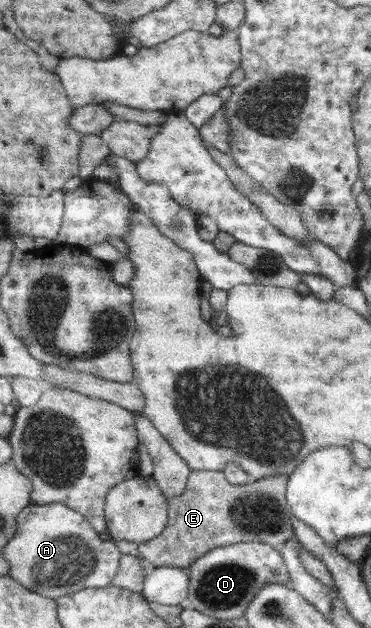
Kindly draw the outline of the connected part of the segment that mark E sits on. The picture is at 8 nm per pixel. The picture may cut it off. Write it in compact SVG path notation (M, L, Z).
M192 470L184 492L178 497L166 498L167 523L162 533L139 545L139 552L149 568L176 566L186 569L194 560L208 551L236 542L264 542L280 550L294 537L292 511L286 500L289 475L274 475L251 481L245 485L231 485L221 471Z

